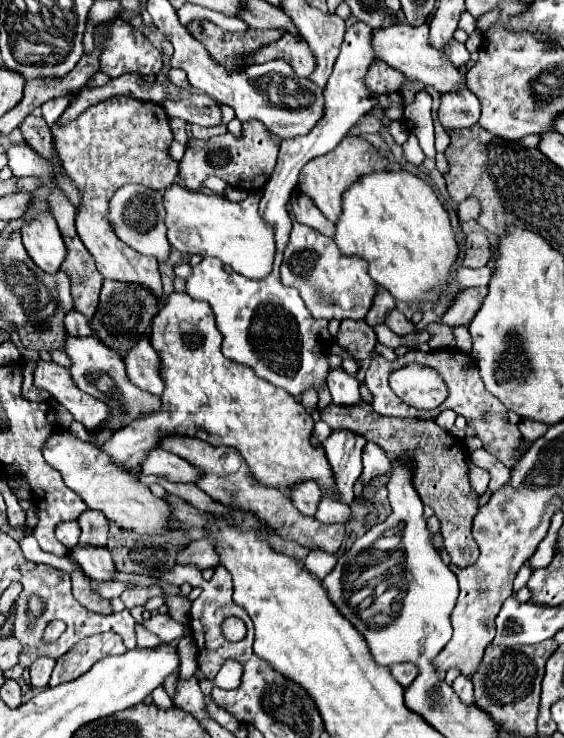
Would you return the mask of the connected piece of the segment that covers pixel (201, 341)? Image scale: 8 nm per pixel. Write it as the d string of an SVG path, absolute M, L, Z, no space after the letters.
M172 292L166 298L164 306L160 308L160 314L156 314L152 320L150 342L160 356L160 374L166 384L164 394L160 396L162 406L158 410L140 414L140 418L128 422L124 428L120 428L120 432L116 432L116 436L112 436L112 440L108 440L102 446L102 452L108 454L118 468L128 472L136 470L140 466L140 460L144 460L144 452L148 452L148 448L158 446L156 440L160 440L160 436L186 434L206 440L212 446L236 448L244 456L250 474L256 476L256 480L260 480L260 484L264 486L274 486L284 490L288 486L312 478L318 482L320 488L334 490L332 470L324 456L324 450L312 448L310 444L310 434L314 428L314 420L310 412L292 394L268 384L266 380L260 380L252 372L252 368L244 364L236 364L220 352L222 336L214 324L214 312L206 302L202 300L198 302L194 298L188 298L186 294Z

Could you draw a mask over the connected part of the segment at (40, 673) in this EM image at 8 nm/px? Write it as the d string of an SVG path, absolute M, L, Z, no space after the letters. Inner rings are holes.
M40 656L38 660L34 660L34 664L30 666L30 684L36 688L46 688L54 662L56 662L54 658L46 658L46 656Z

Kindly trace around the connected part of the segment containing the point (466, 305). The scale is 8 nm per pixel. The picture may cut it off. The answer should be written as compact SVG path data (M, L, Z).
M464 288L450 304L450 308L444 312L440 322L448 326L460 326L470 324L472 316L476 314L476 308L480 308L488 288Z

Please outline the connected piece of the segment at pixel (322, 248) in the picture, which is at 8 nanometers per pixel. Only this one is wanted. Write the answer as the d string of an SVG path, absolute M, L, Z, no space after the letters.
M294 222L290 232L290 242L284 250L284 260L280 266L280 278L284 286L292 286L300 292L308 310L314 318L326 320L362 320L372 304L376 292L376 282L368 276L364 260L360 256L344 256L332 238Z

